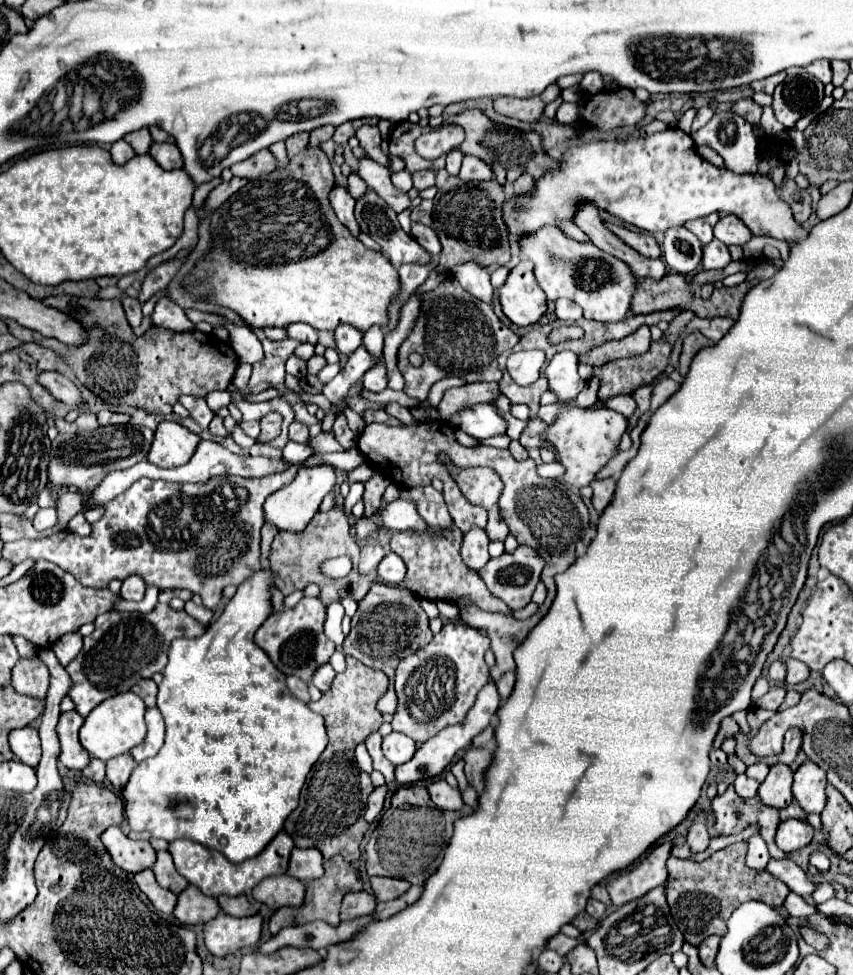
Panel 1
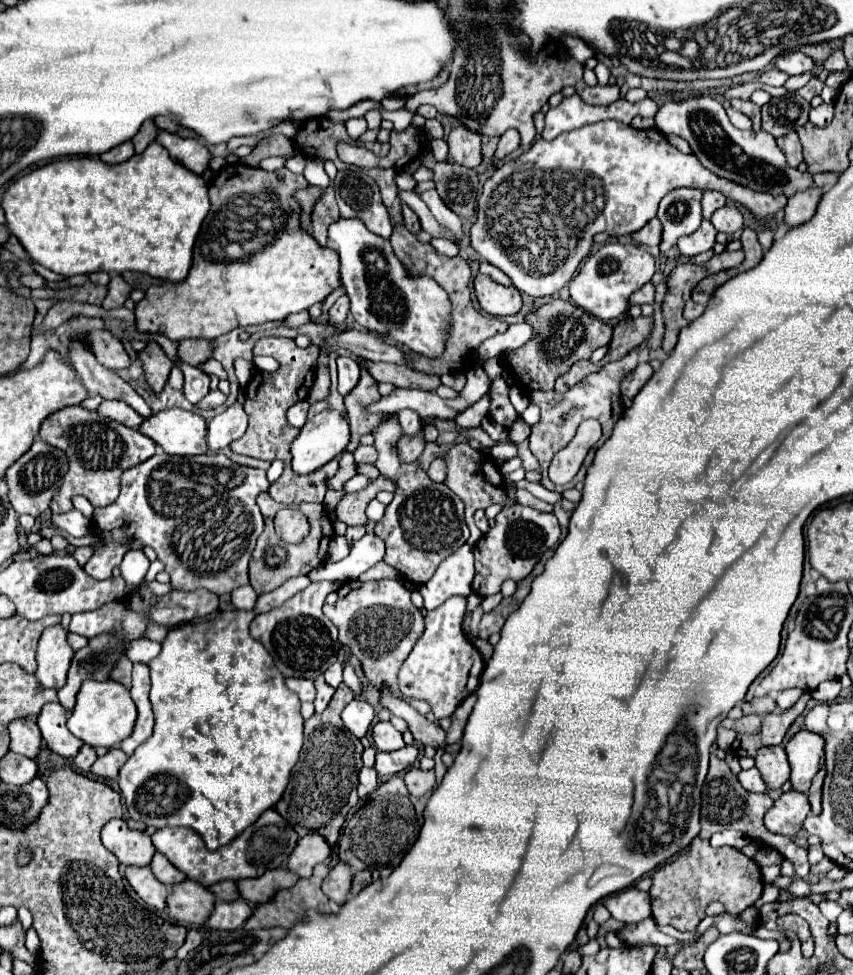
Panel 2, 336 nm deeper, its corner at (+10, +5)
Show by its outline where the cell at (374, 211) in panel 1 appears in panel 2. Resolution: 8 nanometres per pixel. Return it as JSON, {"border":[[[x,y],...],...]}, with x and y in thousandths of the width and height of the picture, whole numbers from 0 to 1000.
{"border":[[[396,175],[392,194],[401,223],[417,223],[436,239],[457,245],[460,229],[455,223],[455,214],[448,210],[443,190],[431,179]]]}

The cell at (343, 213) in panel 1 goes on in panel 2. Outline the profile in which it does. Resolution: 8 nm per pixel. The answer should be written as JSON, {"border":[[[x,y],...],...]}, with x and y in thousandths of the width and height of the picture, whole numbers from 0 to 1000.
{"border":[[[396,225],[387,231],[385,245],[399,262],[399,282],[417,331],[436,342],[455,342],[464,352],[471,352],[485,362],[499,366],[518,364],[528,335],[523,298],[504,284],[478,284],[457,247],[431,237],[420,225]]]}

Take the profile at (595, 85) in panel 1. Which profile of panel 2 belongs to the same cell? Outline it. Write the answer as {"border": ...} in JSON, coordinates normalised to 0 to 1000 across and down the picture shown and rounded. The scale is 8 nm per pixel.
{"border":[[[664,38],[661,44],[664,44],[664,48],[668,50],[668,56],[671,56],[675,63],[680,63],[682,67],[687,65],[687,61],[696,58],[696,52],[694,52],[687,44],[682,44],[680,40],[675,40],[675,38]]]}

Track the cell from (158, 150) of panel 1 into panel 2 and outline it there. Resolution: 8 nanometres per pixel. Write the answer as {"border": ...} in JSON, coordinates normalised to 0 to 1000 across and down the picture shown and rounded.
{"border":[[[185,134],[183,145],[190,151],[195,151],[195,155],[199,157],[199,161],[204,165],[216,169],[225,177],[234,179],[234,177],[239,177],[244,173],[246,155],[232,143],[213,143],[209,138],[202,138],[202,136],[195,136],[195,134]]]}

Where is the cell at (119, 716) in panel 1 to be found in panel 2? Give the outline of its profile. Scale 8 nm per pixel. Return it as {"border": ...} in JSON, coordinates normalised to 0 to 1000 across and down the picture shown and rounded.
{"border":[[[127,696],[124,701],[98,698],[89,715],[89,725],[84,729],[84,735],[80,737],[80,748],[84,754],[89,754],[106,766],[134,766],[148,756],[152,756],[159,737],[159,723],[152,715],[152,709],[145,703],[131,696]]]}

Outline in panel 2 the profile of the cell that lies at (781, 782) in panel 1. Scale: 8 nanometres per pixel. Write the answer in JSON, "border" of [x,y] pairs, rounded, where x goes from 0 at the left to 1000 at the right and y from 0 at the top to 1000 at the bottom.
{"border":[[[891,766],[886,774],[886,787],[900,809],[914,809],[926,797],[926,785],[917,766]]]}

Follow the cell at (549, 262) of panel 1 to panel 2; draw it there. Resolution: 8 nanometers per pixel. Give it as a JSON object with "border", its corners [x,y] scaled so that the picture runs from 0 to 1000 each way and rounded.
{"border":[[[710,249],[699,255],[687,268],[680,272],[678,280],[668,288],[668,305],[671,309],[682,315],[687,321],[696,323],[699,327],[715,329],[732,323],[736,315],[736,305],[757,292],[767,282],[767,266],[753,251],[727,251],[727,249]]]}

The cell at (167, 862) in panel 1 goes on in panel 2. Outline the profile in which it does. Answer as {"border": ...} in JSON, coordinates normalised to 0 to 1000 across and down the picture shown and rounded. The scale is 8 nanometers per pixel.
{"border":[[[181,875],[176,891],[183,897],[183,902],[190,904],[192,908],[204,908],[204,906],[211,906],[211,904],[218,902],[190,875]]]}

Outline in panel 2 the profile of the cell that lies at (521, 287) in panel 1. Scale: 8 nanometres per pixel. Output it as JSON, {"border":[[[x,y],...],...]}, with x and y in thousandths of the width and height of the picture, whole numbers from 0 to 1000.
{"border":[[[560,282],[556,286],[556,296],[563,315],[574,323],[584,323],[584,325],[605,323],[612,315],[612,303],[603,292],[591,294],[570,282]]]}

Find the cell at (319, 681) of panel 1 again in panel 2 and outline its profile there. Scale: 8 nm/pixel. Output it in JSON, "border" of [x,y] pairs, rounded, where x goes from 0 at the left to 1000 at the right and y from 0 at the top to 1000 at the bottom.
{"border":[[[370,694],[368,696],[368,703],[370,703],[370,717],[368,717],[368,725],[370,725],[370,731],[377,731],[382,727],[382,723],[387,721],[389,713],[392,713],[392,705],[387,705],[380,694]]]}

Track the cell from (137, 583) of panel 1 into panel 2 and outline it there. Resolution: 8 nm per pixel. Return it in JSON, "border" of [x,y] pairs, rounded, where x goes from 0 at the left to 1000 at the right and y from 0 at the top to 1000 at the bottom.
{"border":[[[150,565],[141,577],[141,588],[148,598],[162,602],[169,596],[174,579],[176,575],[166,565]]]}

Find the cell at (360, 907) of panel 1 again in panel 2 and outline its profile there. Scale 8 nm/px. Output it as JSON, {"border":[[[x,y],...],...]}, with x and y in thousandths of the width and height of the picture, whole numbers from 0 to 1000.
{"border":[[[396,885],[396,887],[385,895],[385,899],[380,902],[377,914],[380,914],[382,920],[389,922],[392,926],[403,928],[403,926],[406,926],[406,920],[408,920],[408,916],[410,916],[410,908],[413,908],[413,893],[410,893],[410,889],[403,887],[403,885]]]}

